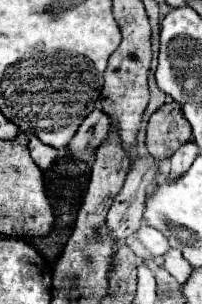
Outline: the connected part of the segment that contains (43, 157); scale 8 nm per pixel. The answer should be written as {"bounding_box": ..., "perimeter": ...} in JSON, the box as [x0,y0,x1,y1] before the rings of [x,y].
{"bounding_box":[28,137,60,171],"perimeter":[[[32,137],[28,147],[30,147],[30,153],[32,153],[34,163],[36,163],[42,171],[50,169],[50,167],[52,167],[52,163],[54,163],[54,161],[58,161],[58,157],[60,157],[58,149],[54,149],[54,147],[50,147],[50,145],[42,143],[38,137]]]}

